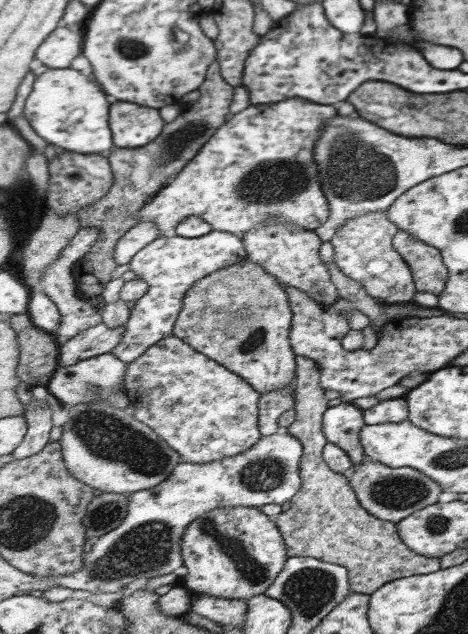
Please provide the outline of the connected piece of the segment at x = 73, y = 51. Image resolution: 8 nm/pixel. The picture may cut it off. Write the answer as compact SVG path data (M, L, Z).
M59 27L51 39L39 47L39 57L44 65L49 65L53 69L67 69L83 53L86 35L79 27Z

